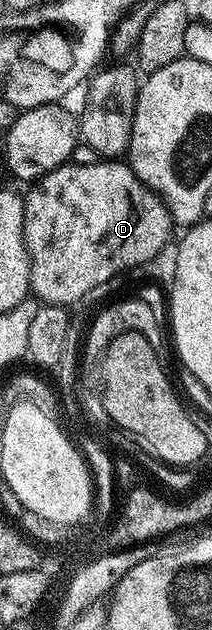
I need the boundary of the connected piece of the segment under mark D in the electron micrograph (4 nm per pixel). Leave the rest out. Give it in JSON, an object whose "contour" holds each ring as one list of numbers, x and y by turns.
{"contour":[[104,158,90,166,78,166,71,162,63,164,61,168,56,168,53,172,47,172,45,176,40,177,31,185,28,196,23,197,24,202,24,245,28,247,28,259,32,261,30,266,30,292,36,300,45,304,63,304,73,306,80,304,84,295,94,290,94,286,102,286,102,282,107,280,116,280,119,272,124,272,127,268,136,268,139,264,148,264,164,247,168,244,168,235,174,229,174,221,171,214,168,213,167,203,161,197,157,196,151,188,147,188,134,175,132,169,127,163,117,162,112,158]]}

